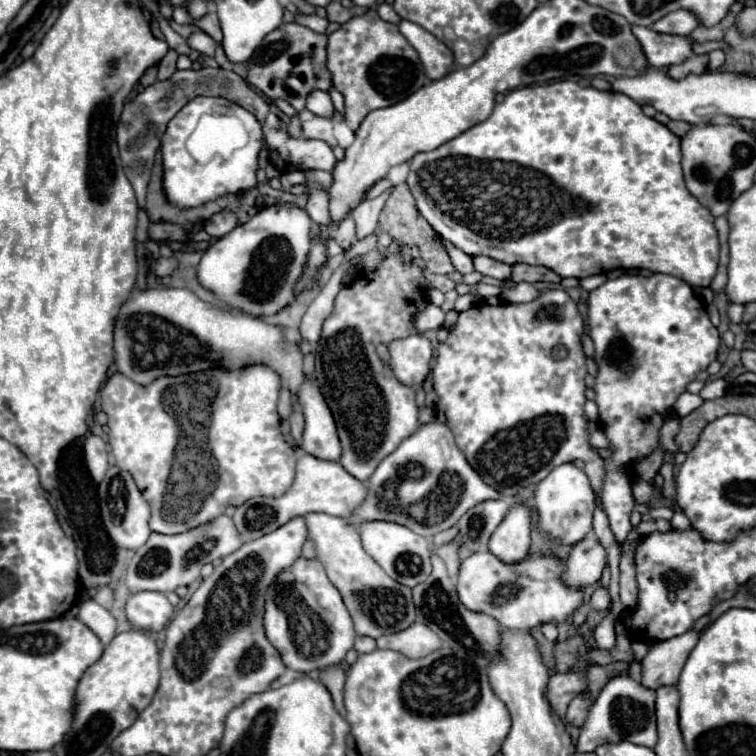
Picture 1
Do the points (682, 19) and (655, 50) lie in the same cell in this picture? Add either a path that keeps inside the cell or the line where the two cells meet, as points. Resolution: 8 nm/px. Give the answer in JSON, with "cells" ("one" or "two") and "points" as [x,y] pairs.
{"cells":"two","points":[[651,27],[652,29],[654,29],[654,31],[657,31],[658,33],[690,36]]}

